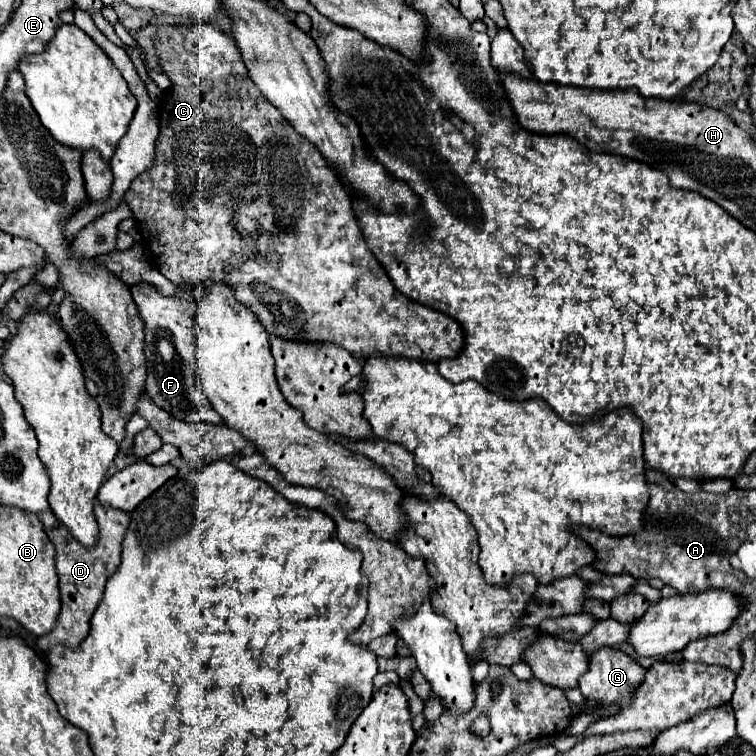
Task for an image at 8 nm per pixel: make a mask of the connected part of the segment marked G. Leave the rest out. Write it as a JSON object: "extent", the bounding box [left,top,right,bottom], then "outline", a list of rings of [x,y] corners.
{"extent":[580,647,646,707],"outline":[[[600,647],[600,651],[594,651],[588,655],[590,657],[590,669],[586,675],[580,677],[580,691],[586,699],[594,699],[600,705],[618,705],[628,707],[636,695],[636,689],[642,685],[644,675],[646,675],[646,667],[642,667],[636,659],[632,659],[630,655],[626,655],[620,649],[612,649],[612,647]]]}

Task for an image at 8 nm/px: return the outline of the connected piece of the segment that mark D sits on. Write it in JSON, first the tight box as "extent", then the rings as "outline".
{"extent":[36,503,130,653],"outline":[[[96,503],[94,507],[98,525],[100,525],[100,541],[94,547],[82,547],[76,539],[68,537],[68,531],[60,525],[54,529],[48,529],[48,537],[56,547],[56,571],[60,579],[60,597],[62,597],[62,609],[56,621],[56,627],[52,633],[42,635],[36,645],[44,653],[48,653],[54,645],[64,645],[68,649],[80,647],[80,643],[88,637],[90,631],[90,617],[96,611],[96,605],[102,599],[106,579],[118,569],[120,555],[122,555],[122,541],[126,535],[126,529],[130,525],[130,515],[126,511],[116,511],[112,507],[100,507]]]}

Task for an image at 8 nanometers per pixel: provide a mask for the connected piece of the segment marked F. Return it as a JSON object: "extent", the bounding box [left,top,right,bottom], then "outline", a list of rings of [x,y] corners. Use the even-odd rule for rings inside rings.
{"extent":[132,285,222,423],"outline":[[[132,285],[132,297],[138,305],[140,317],[146,323],[146,359],[148,359],[148,379],[146,379],[146,395],[160,409],[170,413],[180,421],[192,423],[222,423],[220,415],[208,403],[202,387],[196,383],[196,335],[194,335],[194,317],[196,317],[196,301],[192,297],[190,287],[180,287],[178,297],[164,297],[152,285]],[[158,339],[166,339],[174,345],[174,359],[164,361],[164,357],[156,351]]]}

